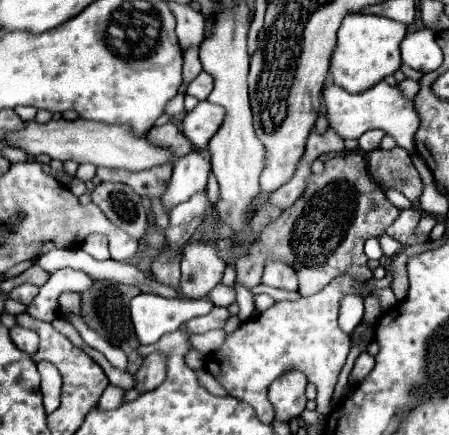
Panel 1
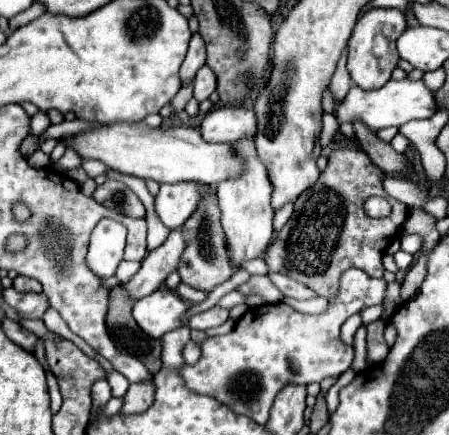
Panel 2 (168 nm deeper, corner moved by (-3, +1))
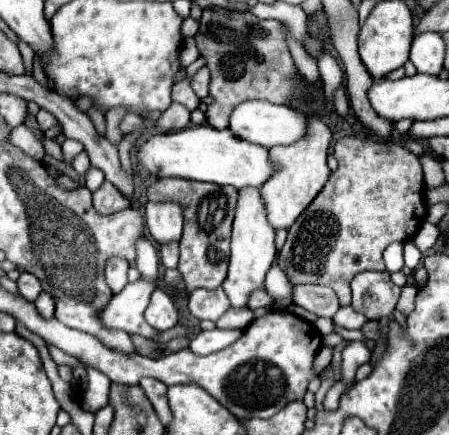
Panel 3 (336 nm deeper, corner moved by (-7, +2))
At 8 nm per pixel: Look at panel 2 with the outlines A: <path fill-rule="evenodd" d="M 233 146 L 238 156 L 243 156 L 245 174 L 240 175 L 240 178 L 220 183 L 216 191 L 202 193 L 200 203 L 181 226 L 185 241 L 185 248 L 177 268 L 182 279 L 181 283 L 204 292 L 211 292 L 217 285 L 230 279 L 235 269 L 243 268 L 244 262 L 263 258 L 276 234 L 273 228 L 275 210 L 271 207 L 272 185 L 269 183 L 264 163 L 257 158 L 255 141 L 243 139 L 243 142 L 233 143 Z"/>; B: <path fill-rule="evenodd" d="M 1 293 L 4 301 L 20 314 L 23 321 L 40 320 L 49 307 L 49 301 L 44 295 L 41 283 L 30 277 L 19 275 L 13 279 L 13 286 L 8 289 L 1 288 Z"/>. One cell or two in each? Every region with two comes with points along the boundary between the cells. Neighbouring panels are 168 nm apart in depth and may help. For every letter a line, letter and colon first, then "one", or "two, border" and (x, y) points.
A: two, border (216, 191), (220, 209), (220, 223), (225, 235), (228, 260), (234, 269)
B: two, border (13, 285), (22, 292), (42, 292)

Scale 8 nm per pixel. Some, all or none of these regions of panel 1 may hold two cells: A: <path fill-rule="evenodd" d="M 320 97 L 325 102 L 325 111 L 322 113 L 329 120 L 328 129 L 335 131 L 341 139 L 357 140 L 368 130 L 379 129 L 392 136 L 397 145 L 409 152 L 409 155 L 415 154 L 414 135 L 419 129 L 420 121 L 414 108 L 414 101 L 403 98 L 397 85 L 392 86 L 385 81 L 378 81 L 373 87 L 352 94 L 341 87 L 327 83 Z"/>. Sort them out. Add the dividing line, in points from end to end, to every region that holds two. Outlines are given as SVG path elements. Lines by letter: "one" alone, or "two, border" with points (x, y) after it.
A: one

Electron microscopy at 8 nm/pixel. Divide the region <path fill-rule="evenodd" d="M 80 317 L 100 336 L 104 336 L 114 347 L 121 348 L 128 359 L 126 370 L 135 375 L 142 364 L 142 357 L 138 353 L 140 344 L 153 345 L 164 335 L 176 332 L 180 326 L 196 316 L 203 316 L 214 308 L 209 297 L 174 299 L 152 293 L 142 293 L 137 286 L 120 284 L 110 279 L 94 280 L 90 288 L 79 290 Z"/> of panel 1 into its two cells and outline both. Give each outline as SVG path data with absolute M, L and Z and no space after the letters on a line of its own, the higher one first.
M110 279L94 280L90 288L79 290L80 293L80 317L100 336L104 336L114 347L121 348L128 359L126 370L135 375L142 364L142 357L138 353L140 342L134 334L134 328L131 322L130 303L131 299L142 293L137 286L120 284Z
M139 293L131 299L130 315L138 341L143 345L153 345L164 335L176 332L180 326L196 316L203 316L214 308L214 303L209 297L198 299L186 299L178 297L174 299L152 293Z

